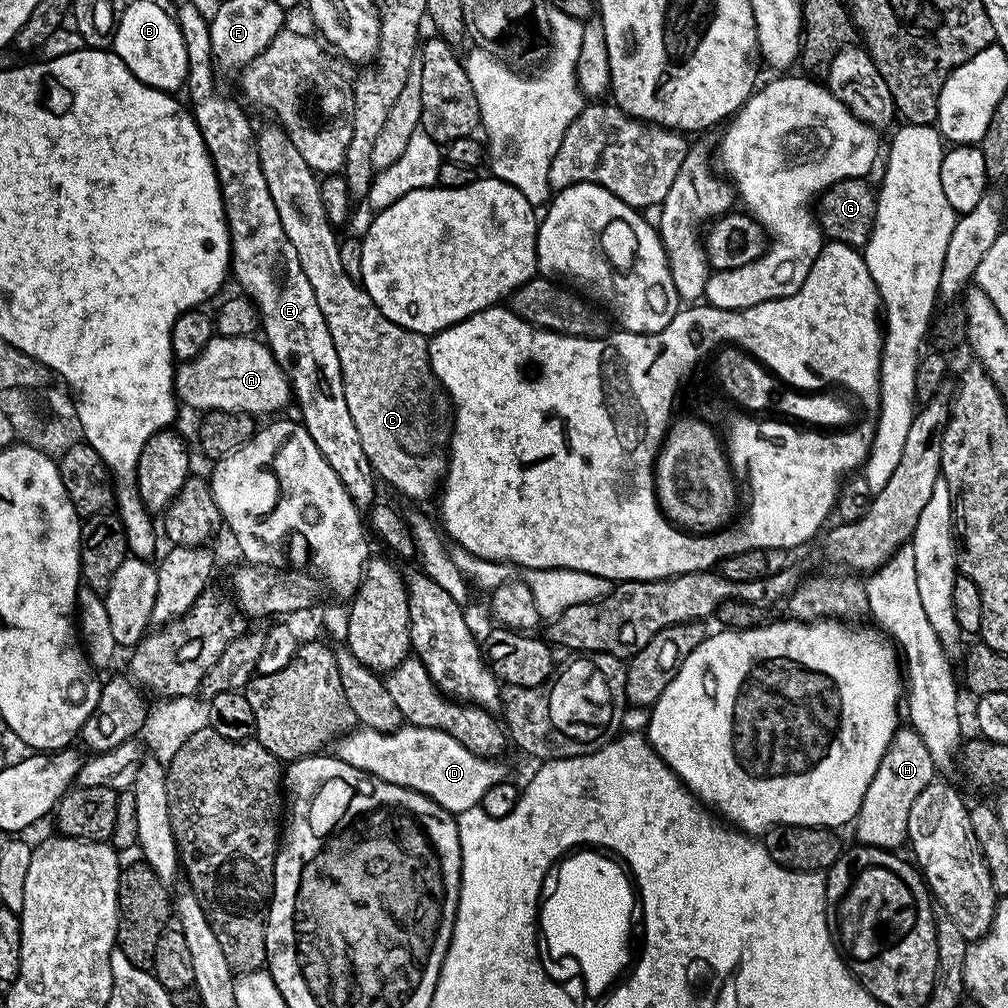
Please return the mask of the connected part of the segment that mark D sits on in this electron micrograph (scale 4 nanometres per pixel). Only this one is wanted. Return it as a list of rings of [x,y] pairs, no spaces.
[[[360,726],[335,741],[334,754],[342,762],[369,772],[379,780],[430,797],[453,814],[477,807],[482,794],[506,776],[499,759],[476,756],[466,750],[458,738],[450,738],[450,734],[442,730],[429,728],[401,726],[392,732],[379,732]]]

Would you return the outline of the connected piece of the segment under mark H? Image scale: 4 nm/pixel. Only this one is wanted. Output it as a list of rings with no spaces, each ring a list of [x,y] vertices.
[[[897,727],[894,738],[890,742],[890,746],[886,750],[886,754],[866,790],[866,794],[862,798],[862,806],[856,815],[854,829],[856,828],[856,836],[860,839],[857,841],[865,848],[899,849],[899,844],[903,845],[908,838],[910,808],[914,806],[914,798],[918,798],[918,794],[922,794],[922,790],[926,790],[926,786],[930,786],[932,781],[937,779],[937,776],[938,770],[930,758],[930,750],[926,750],[926,742],[922,742],[922,738],[912,727]]]

